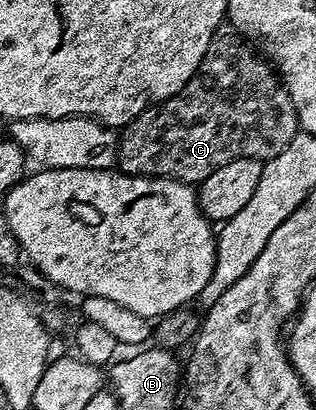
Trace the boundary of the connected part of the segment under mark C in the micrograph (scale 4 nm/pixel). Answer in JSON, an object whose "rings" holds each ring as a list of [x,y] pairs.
{"rings":[[[224,20],[213,32],[213,40],[209,40],[197,72],[185,88],[164,102],[155,103],[118,131],[117,166],[122,173],[137,178],[176,178],[178,182],[198,184],[233,160],[257,158],[262,163],[269,161],[289,148],[289,140],[298,133],[297,112],[283,81],[271,63],[252,49],[248,39],[239,34],[230,21]]]}

